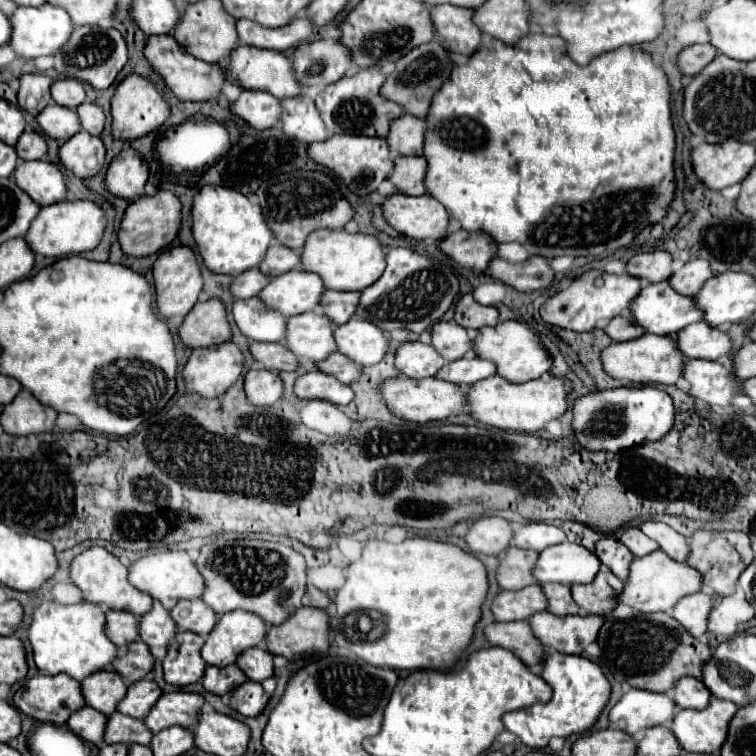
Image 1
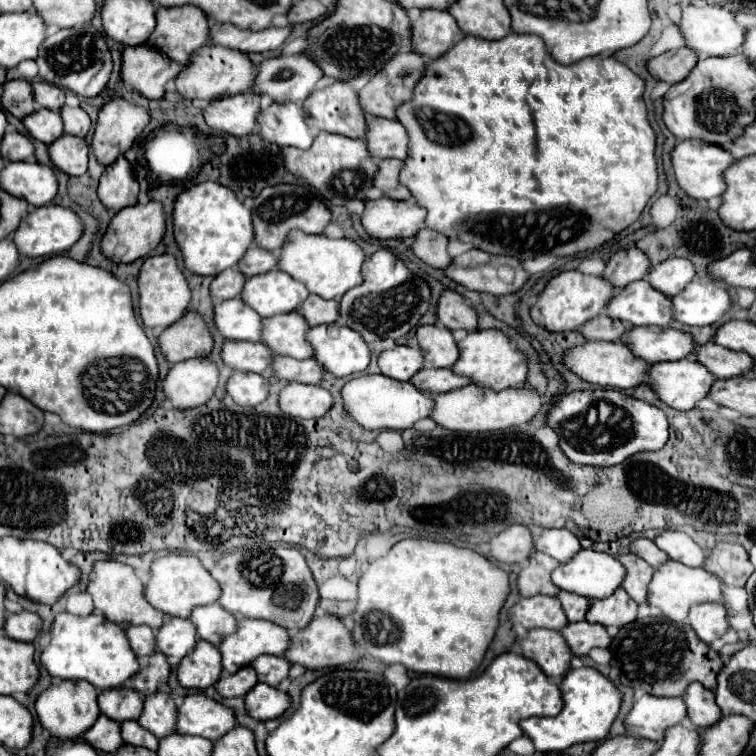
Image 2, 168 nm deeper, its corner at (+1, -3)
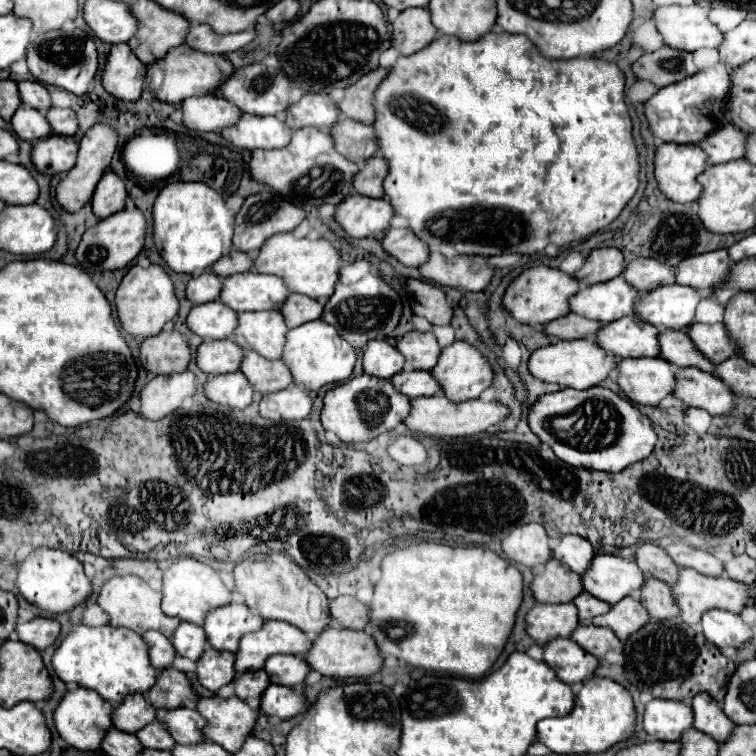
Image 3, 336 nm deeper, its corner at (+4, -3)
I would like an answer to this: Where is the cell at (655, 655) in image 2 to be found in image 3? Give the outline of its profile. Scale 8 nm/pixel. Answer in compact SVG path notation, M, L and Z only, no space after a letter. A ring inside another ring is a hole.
M680 620L646 624L646 628L638 630L634 636L630 636L630 640L624 642L624 656L626 674L632 684L636 684L640 690L648 688L656 698L670 700L692 700L696 694L708 692L714 700L722 702L726 696L726 682L736 670L734 662L728 660L712 642L708 642L702 632Z

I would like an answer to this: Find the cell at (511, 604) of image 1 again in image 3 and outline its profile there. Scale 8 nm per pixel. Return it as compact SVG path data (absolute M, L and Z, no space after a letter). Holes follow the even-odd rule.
M536 604L526 616L526 632L538 642L570 638L578 626L578 608L568 604Z

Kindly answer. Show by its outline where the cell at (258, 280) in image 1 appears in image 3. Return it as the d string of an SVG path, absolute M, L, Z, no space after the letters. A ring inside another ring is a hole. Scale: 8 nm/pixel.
M204 272L198 278L190 278L186 284L186 298L192 304L206 304L218 300L218 290L222 288L222 278L212 272Z

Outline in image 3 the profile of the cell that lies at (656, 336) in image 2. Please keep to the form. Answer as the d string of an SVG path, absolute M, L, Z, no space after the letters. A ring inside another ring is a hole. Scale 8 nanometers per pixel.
M626 316L602 326L596 332L596 342L616 358L654 358L660 354L658 328L638 320L638 316Z

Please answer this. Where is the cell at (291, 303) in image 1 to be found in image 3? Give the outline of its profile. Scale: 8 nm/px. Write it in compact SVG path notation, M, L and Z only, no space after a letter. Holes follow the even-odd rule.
M248 270L222 280L220 302L236 312L272 310L286 300L286 294L288 288L278 280L278 276Z

